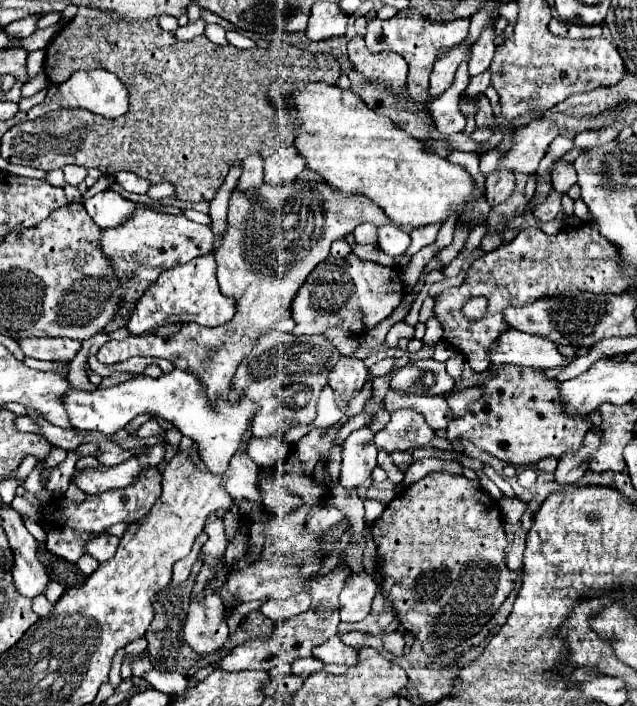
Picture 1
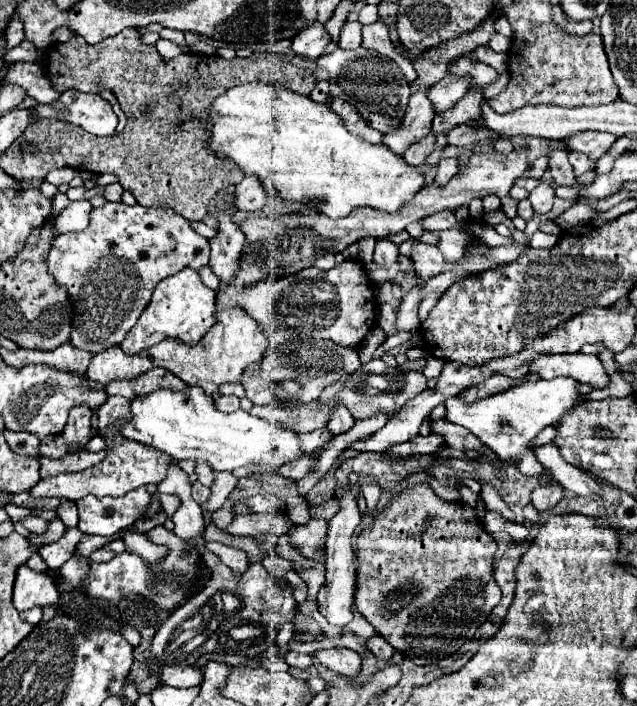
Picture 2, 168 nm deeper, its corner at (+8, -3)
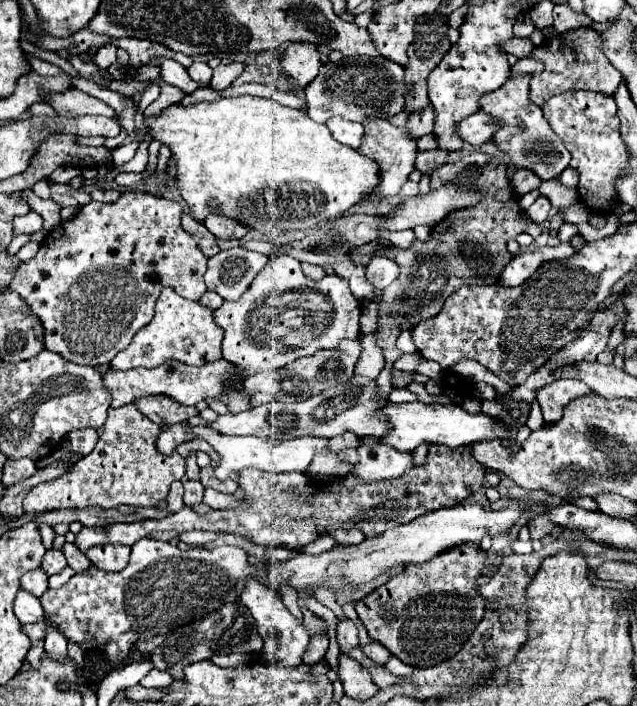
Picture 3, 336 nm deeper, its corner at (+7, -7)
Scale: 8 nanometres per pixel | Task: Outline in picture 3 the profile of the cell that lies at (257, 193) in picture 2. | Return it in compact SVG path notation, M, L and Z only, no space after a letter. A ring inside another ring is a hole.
M209 215L209 219L205 219L205 227L215 235L215 239L241 239L249 231L247 227L241 227L241 223L221 219L221 215Z

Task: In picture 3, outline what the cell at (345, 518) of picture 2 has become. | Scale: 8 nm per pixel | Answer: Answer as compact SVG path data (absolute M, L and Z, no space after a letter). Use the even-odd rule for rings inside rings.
M351 619L339 621L339 625L337 625L337 643L339 643L339 653L349 653L351 649L359 647L357 627L353 625Z

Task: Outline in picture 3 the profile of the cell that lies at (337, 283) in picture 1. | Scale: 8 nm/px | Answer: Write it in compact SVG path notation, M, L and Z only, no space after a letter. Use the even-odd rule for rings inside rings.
M279 255L253 279L249 291L233 303L223 303L215 313L215 323L225 331L223 357L249 375L313 355L317 349L337 347L343 337L359 337L361 303L349 291L347 279L325 275L321 281L305 279L299 261Z

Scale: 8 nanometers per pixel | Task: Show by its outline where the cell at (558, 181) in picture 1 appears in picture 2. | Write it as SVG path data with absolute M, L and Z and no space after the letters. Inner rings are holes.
M540 181L538 187L530 191L528 199L536 213L548 213L552 209L552 201L554 201L554 187L546 181Z

